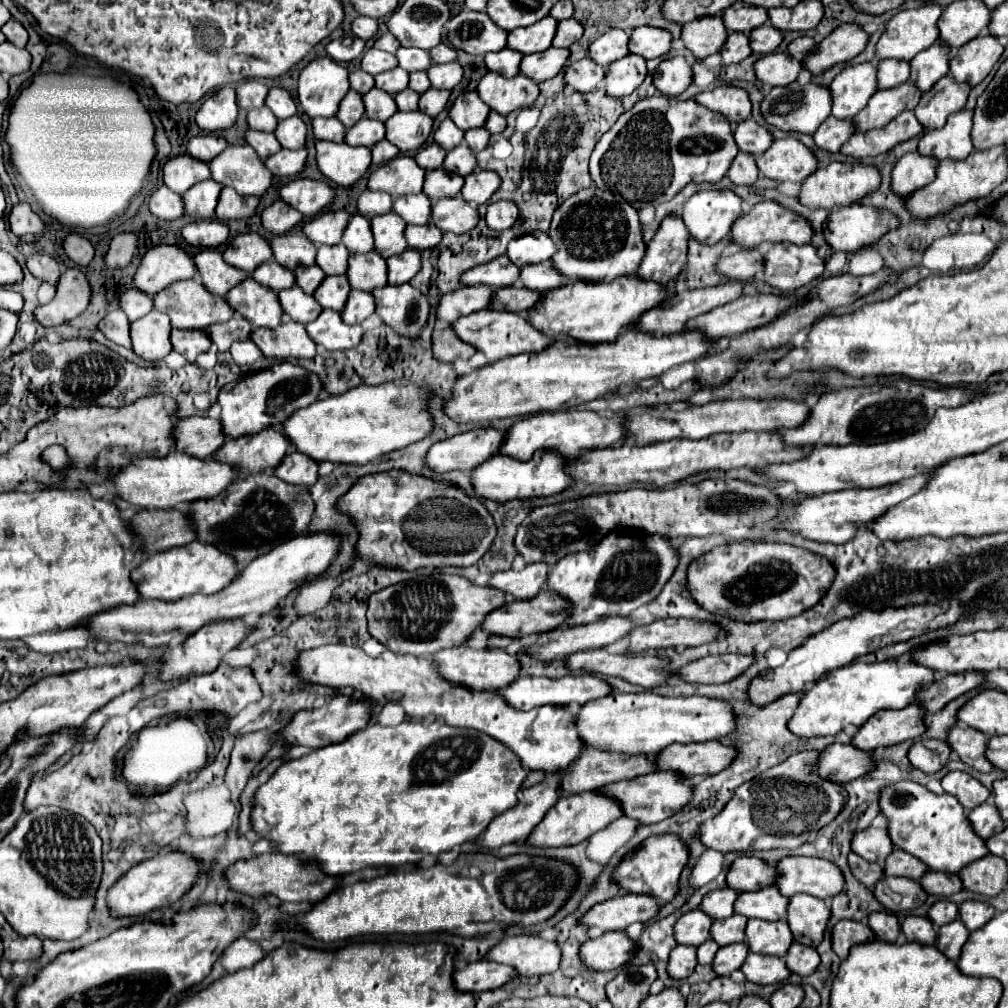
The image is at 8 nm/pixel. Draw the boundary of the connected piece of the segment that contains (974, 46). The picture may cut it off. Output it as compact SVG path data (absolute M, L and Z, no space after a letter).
M978 35L976 39L964 43L960 51L952 53L950 73L956 81L966 81L972 87L978 85L1002 57L1004 45L994 35Z

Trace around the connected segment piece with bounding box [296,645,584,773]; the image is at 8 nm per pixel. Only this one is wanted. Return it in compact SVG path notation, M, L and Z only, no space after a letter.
M324 645L302 651L296 661L296 673L306 681L328 685L332 689L352 687L380 705L400 703L410 717L434 715L444 719L448 725L472 727L488 733L510 747L530 771L564 771L564 767L568 767L568 763L584 751L584 743L580 743L580 735L576 735L576 723L572 723L576 715L566 707L536 707L532 711L516 711L504 703L498 693L468 691L468 687L452 687L452 683L444 683L444 679L436 675L436 663L424 657L398 655L392 651L384 651L378 657L368 657L358 647Z

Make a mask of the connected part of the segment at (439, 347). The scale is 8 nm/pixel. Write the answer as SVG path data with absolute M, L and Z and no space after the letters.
M452 325L444 329L436 329L432 333L432 349L434 349L434 357L444 363L452 363L456 359L470 359L476 353L476 347L452 335Z

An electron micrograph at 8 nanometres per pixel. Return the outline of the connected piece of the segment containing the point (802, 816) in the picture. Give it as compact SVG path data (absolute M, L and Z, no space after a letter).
M816 749L800 751L798 755L790 755L784 763L778 763L776 767L762 771L760 775L756 775L756 779L750 779L748 783L740 785L736 789L736 795L724 807L724 811L704 823L700 833L702 843L708 849L716 849L722 853L756 851L756 849L796 849L808 843L810 833L818 833L824 825L832 823L832 819L836 819L844 809L844 803L848 803L848 793L842 785L828 783L828 779L820 779L816 775L814 769L816 755L820 755Z

